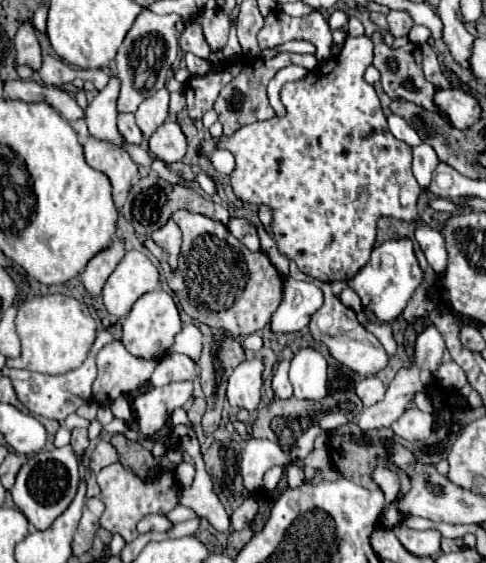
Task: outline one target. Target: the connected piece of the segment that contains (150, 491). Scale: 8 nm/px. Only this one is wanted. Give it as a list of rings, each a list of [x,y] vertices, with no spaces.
[[[120,463],[108,465],[98,473],[98,485],[100,485],[100,499],[106,505],[106,511],[100,517],[100,525],[104,529],[108,529],[110,533],[120,533],[126,543],[134,541],[138,537],[136,525],[142,517],[146,517],[148,513],[160,513],[166,515],[168,511],[172,511],[178,505],[178,481],[174,477],[174,473],[170,471],[158,471],[158,479],[154,481],[142,481],[138,479],[132,471],[124,469]]]

